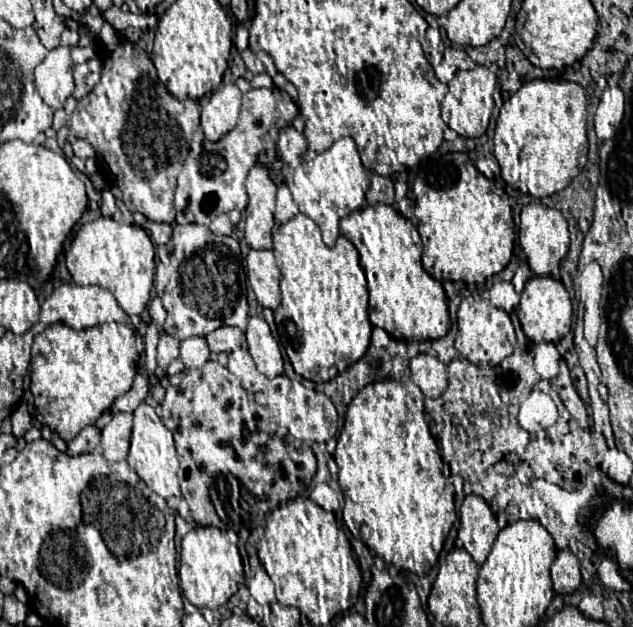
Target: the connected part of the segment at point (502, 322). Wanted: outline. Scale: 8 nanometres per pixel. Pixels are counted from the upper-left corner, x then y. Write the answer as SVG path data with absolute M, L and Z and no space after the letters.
M478 294L468 296L460 302L458 306L458 334L456 334L456 342L458 342L458 352L468 358L472 364L484 368L484 366L498 366L504 358L508 358L516 346L516 332L512 326L510 316L500 310L494 308L488 300L480 298Z

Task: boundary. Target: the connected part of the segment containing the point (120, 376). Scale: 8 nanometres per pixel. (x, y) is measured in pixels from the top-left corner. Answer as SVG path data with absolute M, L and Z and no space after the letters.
M52 324L48 326L44 332L36 334L34 336L34 344L32 344L32 362L30 362L30 390L34 394L34 404L36 404L36 420L44 426L48 426L52 432L56 432L64 442L70 442L72 438L76 438L76 434L84 428L84 426L90 426L94 424L102 412L106 412L110 408L110 404L126 394L134 382L134 376L136 376L136 362L138 362L140 354L136 350L136 330L130 326L130 324L100 324L100 326L92 326L92 328L86 328L86 330L72 330L70 326L64 326L64 324Z

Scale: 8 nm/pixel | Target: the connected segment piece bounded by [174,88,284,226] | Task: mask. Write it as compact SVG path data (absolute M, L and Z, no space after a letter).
M252 88L250 92L244 94L242 98L242 112L240 112L240 120L236 124L236 128L232 128L226 136L222 136L222 140L218 142L206 142L202 144L202 154L192 158L192 154L186 158L184 166L182 166L182 172L178 174L178 186L176 186L176 198L174 198L174 206L176 206L176 222L178 224L210 224L218 214L228 214L230 210L246 210L248 206L248 194L246 194L246 188L244 188L244 182L246 182L246 176L248 172L256 166L256 164L262 164L270 170L270 178L276 182L276 184L282 184L284 182L284 162L278 154L278 148L276 144L270 140L268 136L268 130L274 126L276 118L274 118L274 112L276 112L276 98L272 94L272 90L268 88Z

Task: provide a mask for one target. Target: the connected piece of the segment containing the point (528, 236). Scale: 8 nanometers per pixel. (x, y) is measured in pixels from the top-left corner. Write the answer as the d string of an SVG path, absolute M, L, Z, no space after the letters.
M532 202L532 204L522 206L522 212L520 212L520 228L518 228L518 240L520 240L522 250L526 252L526 258L528 258L530 268L532 268L536 274L540 274L540 276L546 276L546 274L550 274L554 268L558 268L560 262L562 262L562 258L568 254L568 246L570 246L568 226L566 226L566 220L564 220L564 216L560 214L560 210L548 208L548 206L538 204L538 202Z

